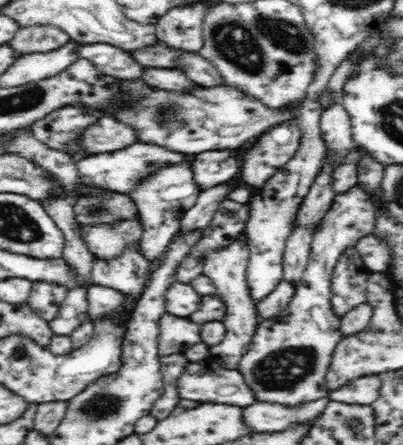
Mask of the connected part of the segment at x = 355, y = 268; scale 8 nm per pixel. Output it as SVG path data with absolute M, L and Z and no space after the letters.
M355 246L347 248L339 256L330 286L332 309L337 316L342 317L366 302L366 280L371 273Z

